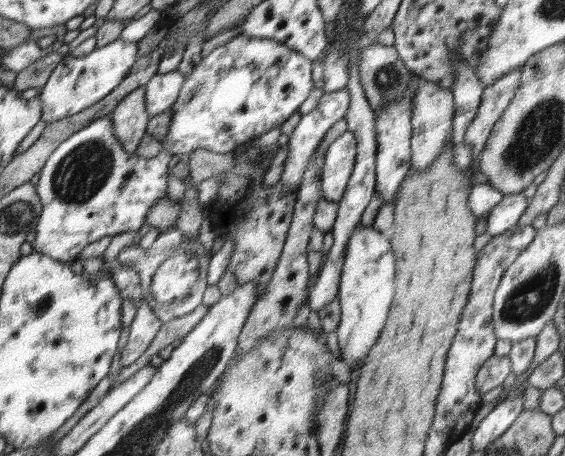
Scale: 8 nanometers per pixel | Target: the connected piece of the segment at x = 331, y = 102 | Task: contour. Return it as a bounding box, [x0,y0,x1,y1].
[278,88,350,189]

